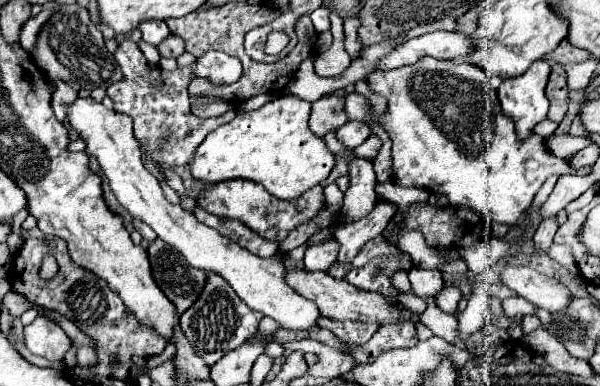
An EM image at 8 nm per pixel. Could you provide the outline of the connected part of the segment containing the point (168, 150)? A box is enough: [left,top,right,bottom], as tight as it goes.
[107,39,241,167]

